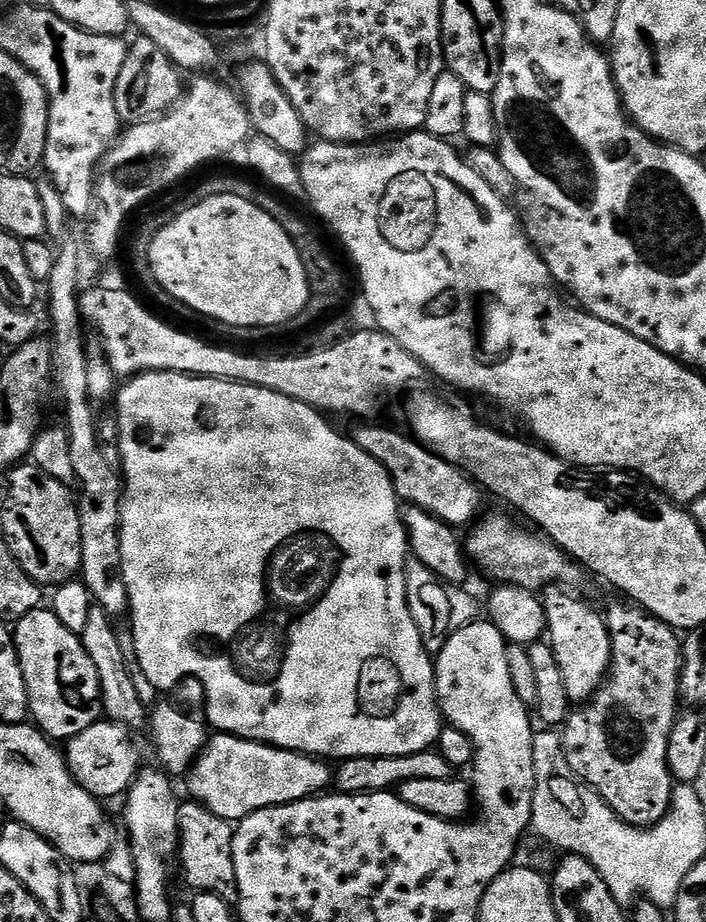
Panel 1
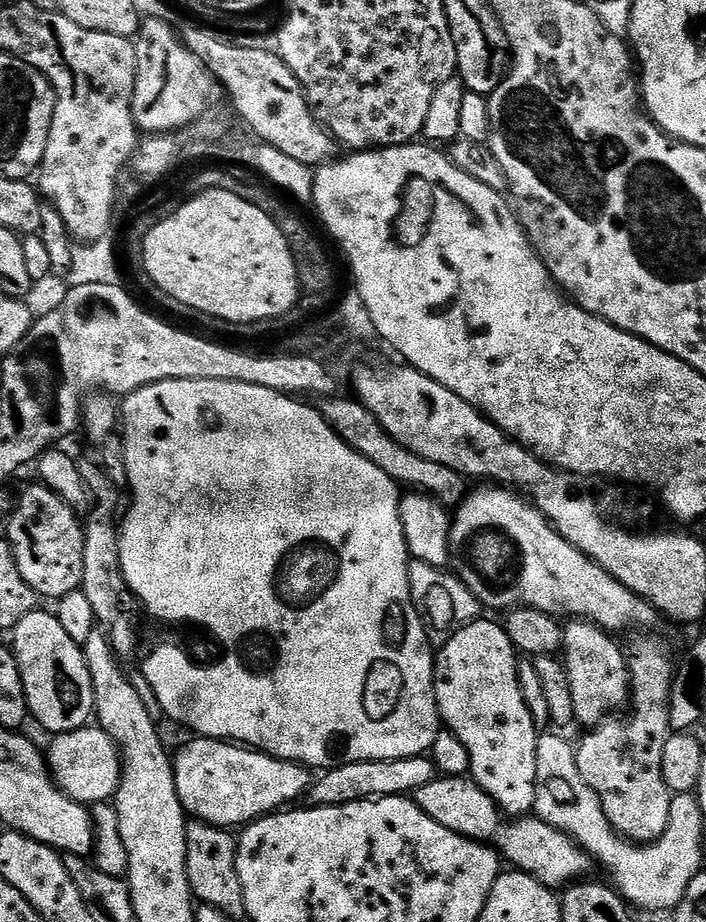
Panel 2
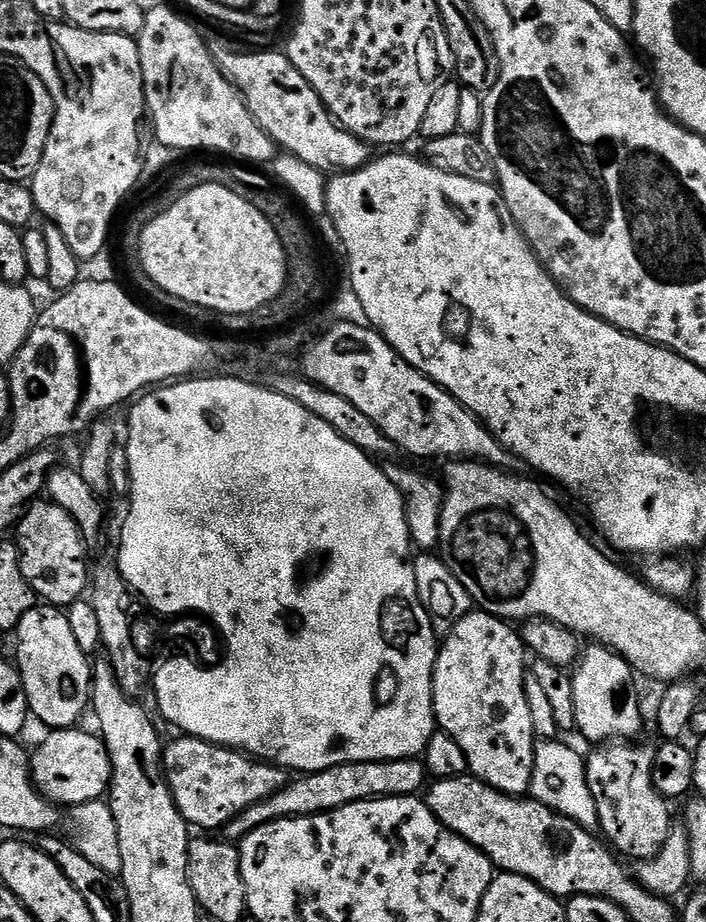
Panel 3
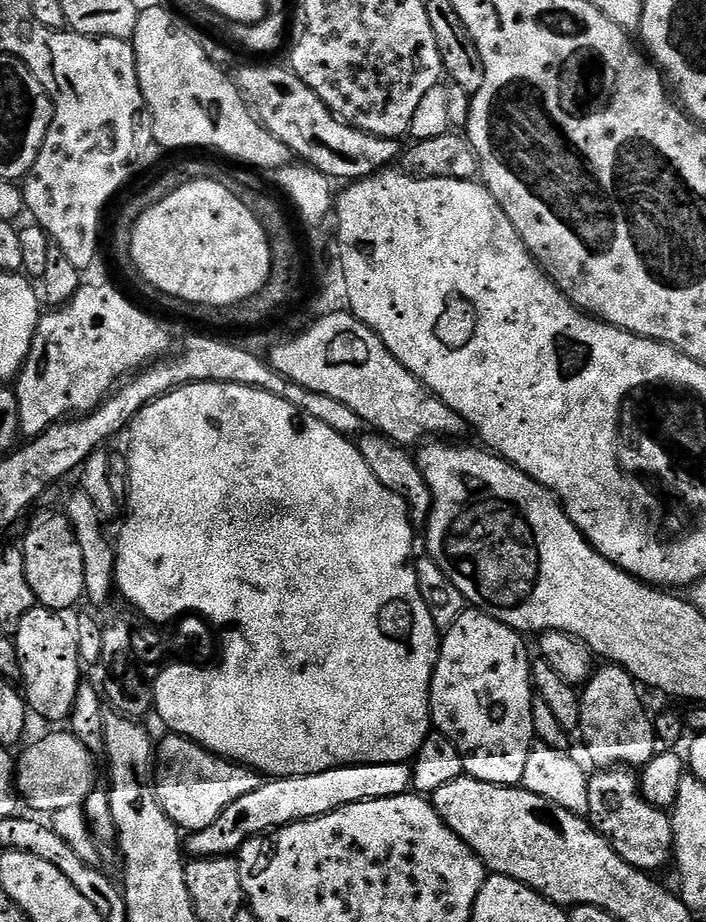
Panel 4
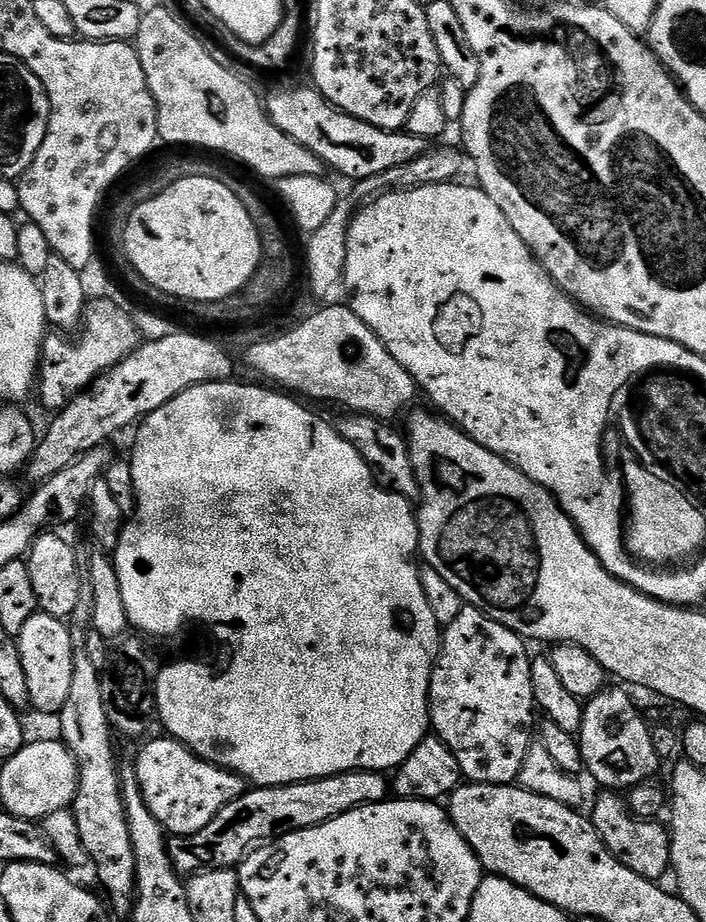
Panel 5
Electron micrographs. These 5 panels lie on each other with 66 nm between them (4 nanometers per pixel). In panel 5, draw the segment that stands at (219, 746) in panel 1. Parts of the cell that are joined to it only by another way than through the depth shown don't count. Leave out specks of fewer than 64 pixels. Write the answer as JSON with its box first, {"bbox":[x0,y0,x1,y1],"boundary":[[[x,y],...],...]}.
{"bbox":[137,738,246,836],"boundary":[[[152,738],[149,741],[138,756],[137,776],[142,798],[165,833],[172,836],[198,834],[198,830],[202,830],[202,826],[210,826],[210,822],[214,822],[217,814],[230,806],[230,802],[244,795],[246,781],[237,772],[194,755],[178,740]]]}

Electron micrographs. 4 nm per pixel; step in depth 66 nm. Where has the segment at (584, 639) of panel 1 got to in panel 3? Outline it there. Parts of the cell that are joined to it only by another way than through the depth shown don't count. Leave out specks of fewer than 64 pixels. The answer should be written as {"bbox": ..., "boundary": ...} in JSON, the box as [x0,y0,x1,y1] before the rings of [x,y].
{"bbox":[571,643,644,746],"boundary":[[[589,643],[581,651],[578,667],[571,677],[574,682],[574,718],[579,735],[584,735],[592,746],[605,742],[632,742],[639,737],[636,735],[644,728],[644,716],[640,713],[640,692],[636,689],[638,676],[619,652],[605,648],[603,644]]]}

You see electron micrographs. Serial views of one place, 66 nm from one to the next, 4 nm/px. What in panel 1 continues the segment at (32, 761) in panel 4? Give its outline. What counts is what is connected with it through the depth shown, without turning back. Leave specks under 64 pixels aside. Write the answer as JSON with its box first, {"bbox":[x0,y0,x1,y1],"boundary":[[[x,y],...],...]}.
{"bbox":[66,722,141,802],"boundary":[[[97,722],[67,741],[66,759],[70,774],[78,786],[82,786],[82,790],[101,802],[108,802],[111,796],[123,797],[141,771],[140,752],[128,736],[131,736],[129,729],[123,724]]]}

